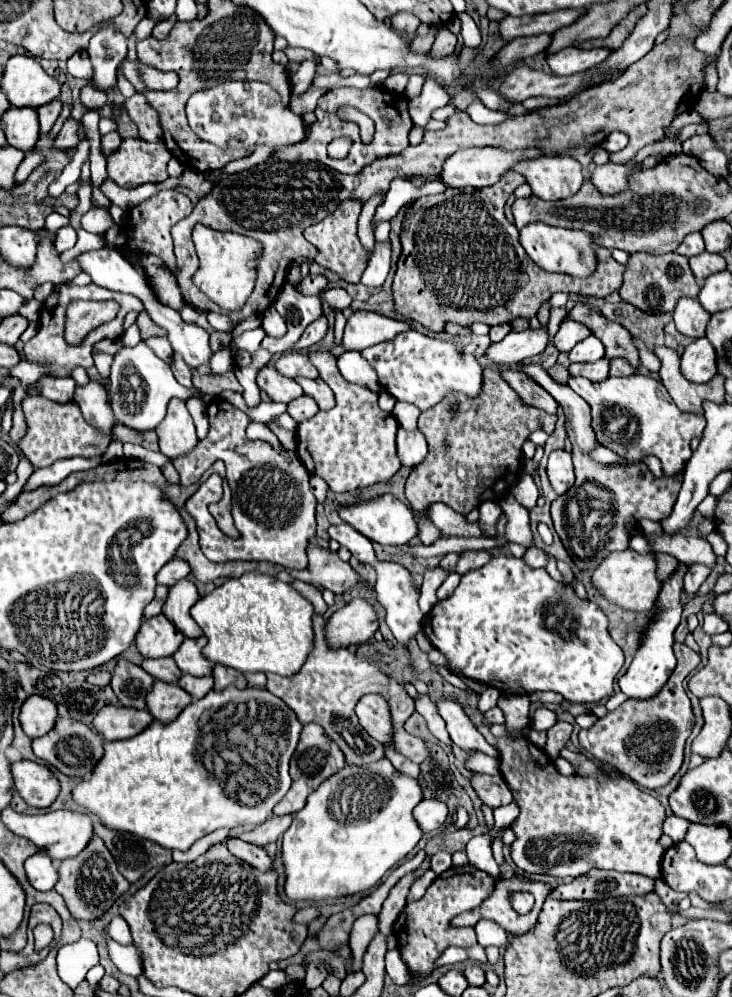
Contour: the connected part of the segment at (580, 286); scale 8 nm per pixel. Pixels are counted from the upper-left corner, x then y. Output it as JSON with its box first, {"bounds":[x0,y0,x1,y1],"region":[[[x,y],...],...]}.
{"bounds":[393,171,625,333],"region":[[[509,171],[501,177],[499,183],[485,189],[447,189],[439,195],[419,197],[405,213],[403,231],[401,231],[401,257],[397,261],[397,273],[393,279],[393,305],[399,315],[407,321],[417,321],[433,333],[445,331],[445,323],[457,323],[469,327],[471,323],[485,323],[489,327],[511,323],[513,319],[531,319],[537,315],[539,307],[551,299],[553,293],[577,293],[587,297],[607,297],[613,291],[619,291],[625,265],[617,263],[611,257],[611,249],[603,247],[597,251],[599,267],[593,279],[569,279],[567,275],[553,275],[541,271],[527,255],[519,243],[519,231],[513,223],[507,221],[503,205],[507,197],[525,183],[519,173]]]}

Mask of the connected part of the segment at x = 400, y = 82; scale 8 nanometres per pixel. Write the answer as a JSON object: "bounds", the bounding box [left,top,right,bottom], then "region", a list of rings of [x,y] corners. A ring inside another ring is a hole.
{"bounds":[385,73,409,93],"region":[[[393,73],[393,75],[389,75],[387,81],[385,81],[385,89],[395,91],[395,93],[403,93],[403,89],[405,89],[405,85],[407,85],[407,79],[409,79],[407,73]]]}

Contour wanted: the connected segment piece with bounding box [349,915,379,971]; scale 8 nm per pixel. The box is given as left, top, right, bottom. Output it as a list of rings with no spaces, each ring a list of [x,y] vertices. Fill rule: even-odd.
[[[363,915],[353,923],[349,947],[353,953],[353,971],[359,971],[361,967],[361,955],[365,953],[371,939],[379,933],[379,917],[377,915]]]

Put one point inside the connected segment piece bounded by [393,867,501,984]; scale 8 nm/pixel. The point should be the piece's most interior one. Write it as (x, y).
(423, 931)

